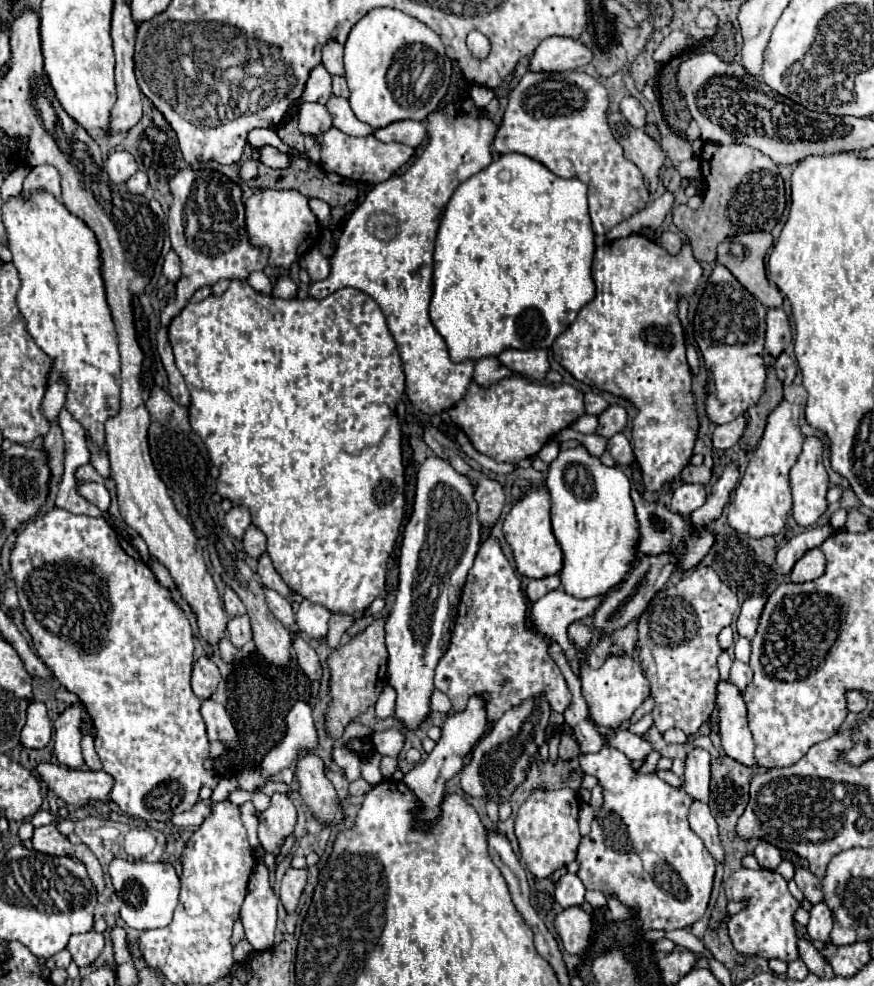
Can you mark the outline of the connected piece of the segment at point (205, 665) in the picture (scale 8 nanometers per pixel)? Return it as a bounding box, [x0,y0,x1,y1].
[192,657,220,701]

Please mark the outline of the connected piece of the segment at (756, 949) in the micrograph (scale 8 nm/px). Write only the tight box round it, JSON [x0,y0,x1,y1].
[724,869,800,961]

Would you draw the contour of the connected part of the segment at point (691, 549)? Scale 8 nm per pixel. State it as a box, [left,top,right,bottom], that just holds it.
[632,493,716,571]

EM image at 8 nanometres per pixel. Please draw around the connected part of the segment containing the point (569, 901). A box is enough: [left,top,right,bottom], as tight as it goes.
[556,873,584,907]

